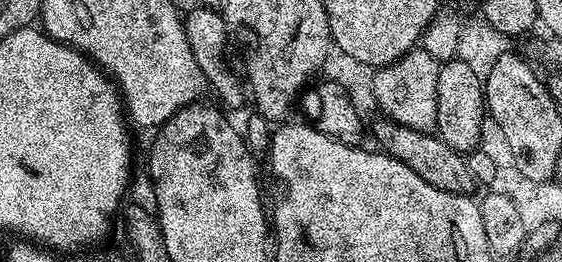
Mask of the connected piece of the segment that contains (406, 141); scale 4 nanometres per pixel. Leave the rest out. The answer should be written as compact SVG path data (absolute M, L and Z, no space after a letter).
M380 117L373 127L371 124L370 135L376 138L375 146L383 154L394 157L402 161L402 165L414 169L414 173L418 173L422 181L434 185L434 189L446 189L446 193L458 193L459 195L473 194L474 180L468 168L467 158L461 152L450 149L450 145L443 143L439 135L410 129L387 117Z

